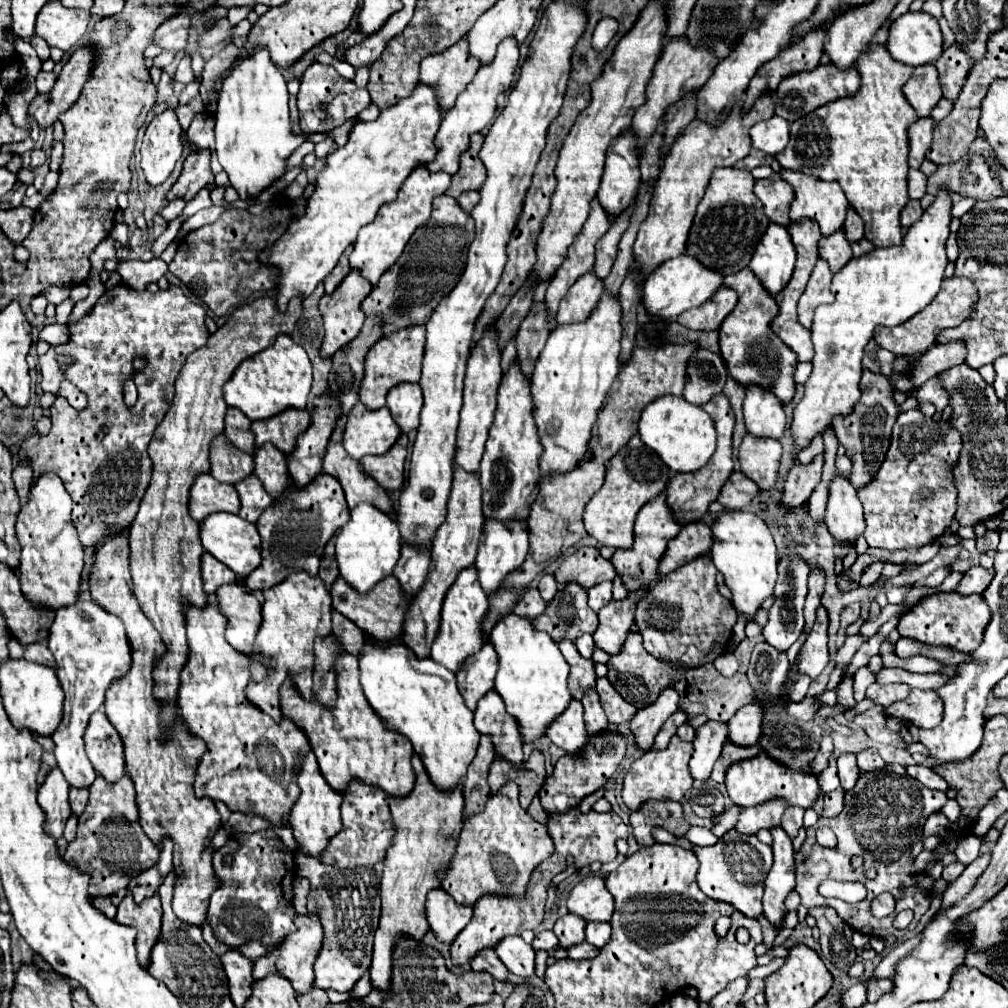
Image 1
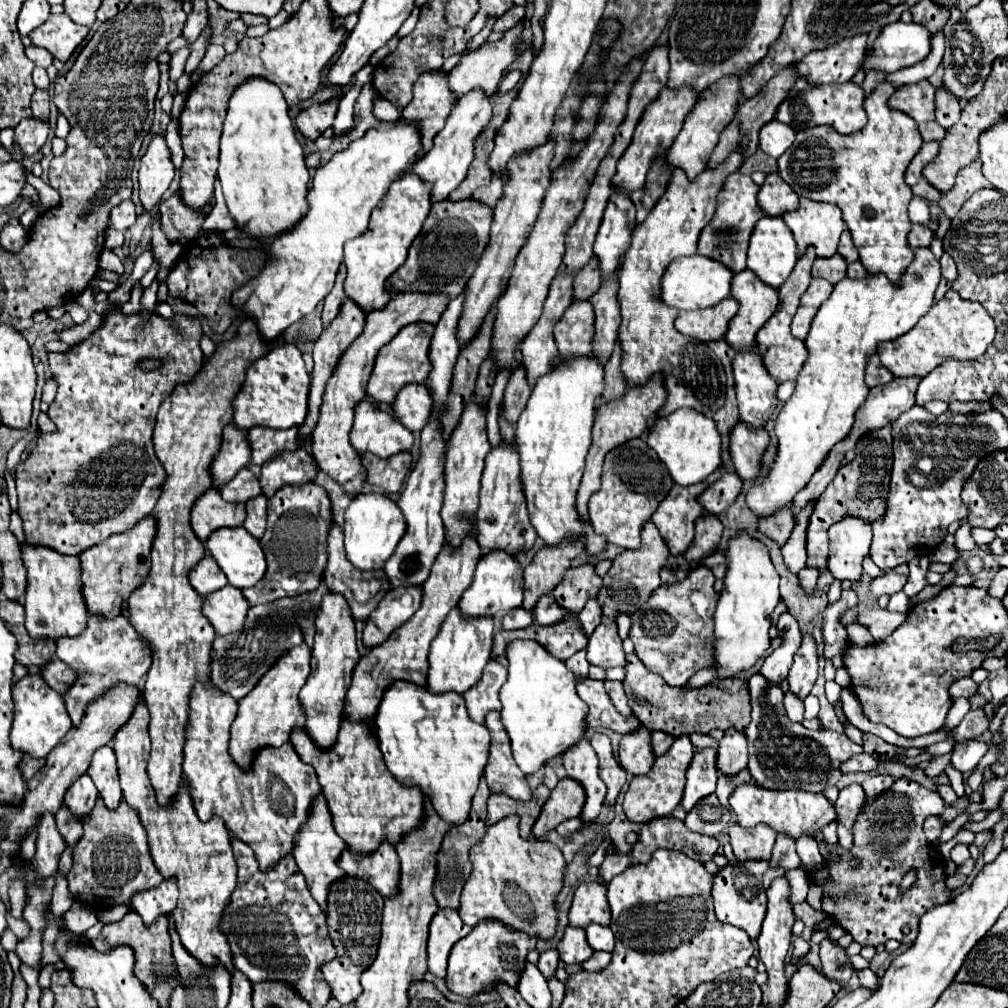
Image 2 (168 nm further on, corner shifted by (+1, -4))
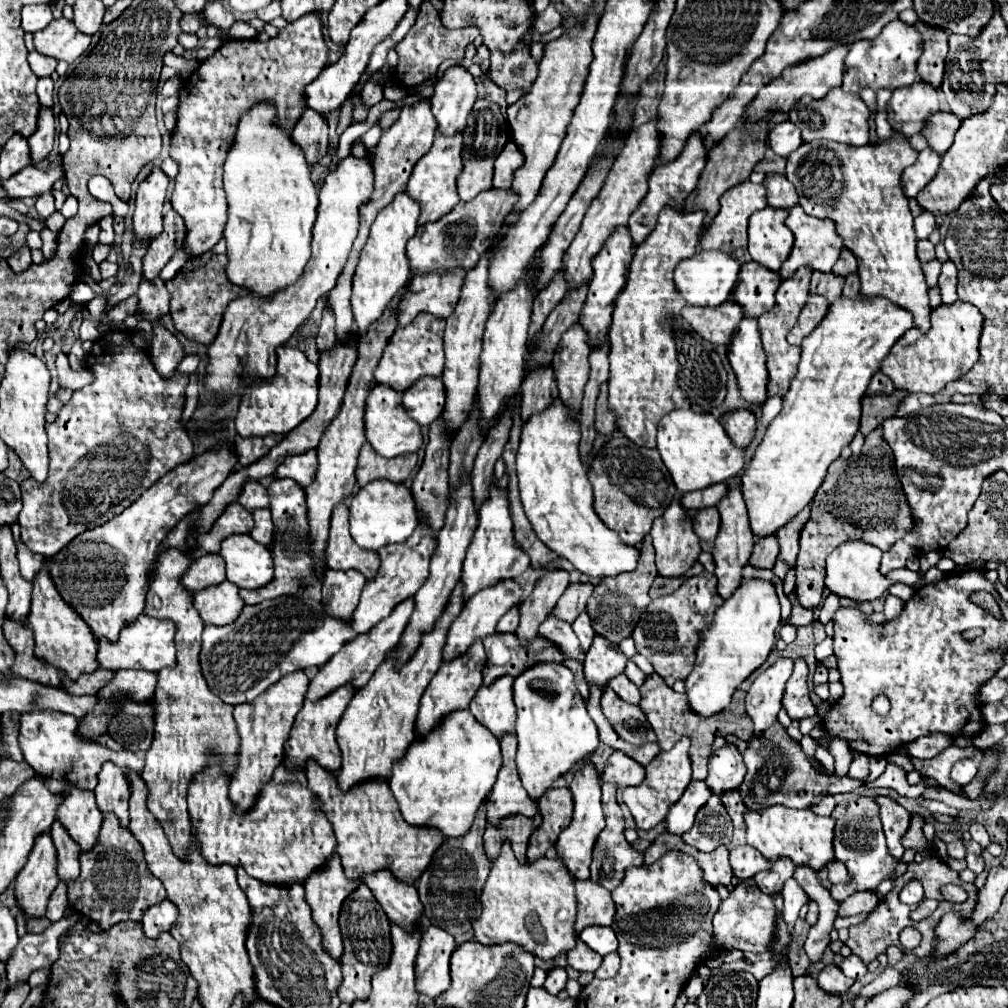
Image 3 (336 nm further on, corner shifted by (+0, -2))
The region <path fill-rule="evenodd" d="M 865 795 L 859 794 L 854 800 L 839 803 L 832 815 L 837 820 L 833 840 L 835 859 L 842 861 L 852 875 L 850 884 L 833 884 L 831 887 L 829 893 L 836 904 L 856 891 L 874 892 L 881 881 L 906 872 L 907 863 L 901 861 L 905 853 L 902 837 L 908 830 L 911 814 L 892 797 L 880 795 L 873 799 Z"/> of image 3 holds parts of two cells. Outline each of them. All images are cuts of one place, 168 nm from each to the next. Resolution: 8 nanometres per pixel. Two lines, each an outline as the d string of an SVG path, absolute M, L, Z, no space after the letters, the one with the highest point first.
M859 794L854 800L839 803L832 815L837 820L833 840L835 859L842 861L852 875L850 884L833 884L831 887L829 893L836 904L842 903L846 897L851 896L856 891L874 892L881 881L893 879L906 872L907 863L894 860L889 853L879 817L878 804L874 802L873 797L865 795Z
M880 795L874 798L874 802L879 807L879 817L889 853L894 860L901 860L905 853L902 837L903 833L908 830L911 814L902 805L898 805L892 797Z

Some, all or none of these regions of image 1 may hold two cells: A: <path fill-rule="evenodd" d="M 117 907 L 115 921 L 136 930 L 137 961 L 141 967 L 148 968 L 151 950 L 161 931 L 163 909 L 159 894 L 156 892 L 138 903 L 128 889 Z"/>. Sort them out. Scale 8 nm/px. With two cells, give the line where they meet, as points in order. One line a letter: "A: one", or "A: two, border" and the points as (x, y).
A: one

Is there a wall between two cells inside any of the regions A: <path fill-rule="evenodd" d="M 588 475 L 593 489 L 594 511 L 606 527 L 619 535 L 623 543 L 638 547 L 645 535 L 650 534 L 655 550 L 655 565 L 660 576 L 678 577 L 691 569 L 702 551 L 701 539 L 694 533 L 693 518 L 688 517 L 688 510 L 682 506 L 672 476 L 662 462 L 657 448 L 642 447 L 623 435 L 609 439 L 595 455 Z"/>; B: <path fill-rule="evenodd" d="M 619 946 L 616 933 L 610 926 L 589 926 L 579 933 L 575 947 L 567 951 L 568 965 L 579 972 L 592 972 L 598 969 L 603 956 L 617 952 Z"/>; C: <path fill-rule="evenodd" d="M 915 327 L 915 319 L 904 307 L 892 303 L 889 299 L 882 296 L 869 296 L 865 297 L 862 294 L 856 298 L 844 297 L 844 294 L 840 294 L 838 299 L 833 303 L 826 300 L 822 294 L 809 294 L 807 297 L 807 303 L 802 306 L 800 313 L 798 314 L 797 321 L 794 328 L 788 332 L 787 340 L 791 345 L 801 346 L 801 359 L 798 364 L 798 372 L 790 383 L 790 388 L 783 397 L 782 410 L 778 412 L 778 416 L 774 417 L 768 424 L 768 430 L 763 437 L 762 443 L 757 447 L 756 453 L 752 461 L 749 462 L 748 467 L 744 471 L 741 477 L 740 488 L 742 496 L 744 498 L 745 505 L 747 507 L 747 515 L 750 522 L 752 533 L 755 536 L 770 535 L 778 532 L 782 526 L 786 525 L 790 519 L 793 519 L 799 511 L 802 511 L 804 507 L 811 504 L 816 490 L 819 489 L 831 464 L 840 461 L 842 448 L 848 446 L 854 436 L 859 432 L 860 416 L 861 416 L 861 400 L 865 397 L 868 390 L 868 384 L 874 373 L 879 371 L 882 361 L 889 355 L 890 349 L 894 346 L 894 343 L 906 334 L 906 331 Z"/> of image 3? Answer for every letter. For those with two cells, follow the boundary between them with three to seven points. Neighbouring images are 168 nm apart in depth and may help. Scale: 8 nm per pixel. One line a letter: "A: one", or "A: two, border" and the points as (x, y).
A: two, border (678, 496), (652, 522), (649, 533)
B: two, border (578, 937), (590, 948), (602, 956)
C: two, border (831, 303), (818, 324), (800, 342), (801, 345)

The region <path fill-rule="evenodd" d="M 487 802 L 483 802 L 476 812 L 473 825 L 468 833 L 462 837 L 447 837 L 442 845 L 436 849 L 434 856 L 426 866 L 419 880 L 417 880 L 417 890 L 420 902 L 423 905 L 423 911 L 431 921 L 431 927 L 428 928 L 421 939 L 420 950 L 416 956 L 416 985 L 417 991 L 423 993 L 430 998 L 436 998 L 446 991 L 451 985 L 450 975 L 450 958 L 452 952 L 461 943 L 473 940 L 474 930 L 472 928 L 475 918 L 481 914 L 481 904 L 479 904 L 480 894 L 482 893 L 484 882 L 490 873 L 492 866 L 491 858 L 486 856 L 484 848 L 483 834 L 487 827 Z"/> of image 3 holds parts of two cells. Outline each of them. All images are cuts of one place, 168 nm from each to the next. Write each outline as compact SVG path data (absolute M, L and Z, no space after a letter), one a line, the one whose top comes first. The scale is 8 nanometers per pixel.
M485 801L478 808L468 833L462 837L444 839L416 884L423 911L429 917L431 925L451 933L457 940L457 946L473 940L472 925L475 918L481 914L479 898L492 866L492 859L486 856L483 842L483 834L487 827L486 805Z
M431 925L421 939L416 956L417 991L436 998L451 985L450 958L457 940L436 925Z

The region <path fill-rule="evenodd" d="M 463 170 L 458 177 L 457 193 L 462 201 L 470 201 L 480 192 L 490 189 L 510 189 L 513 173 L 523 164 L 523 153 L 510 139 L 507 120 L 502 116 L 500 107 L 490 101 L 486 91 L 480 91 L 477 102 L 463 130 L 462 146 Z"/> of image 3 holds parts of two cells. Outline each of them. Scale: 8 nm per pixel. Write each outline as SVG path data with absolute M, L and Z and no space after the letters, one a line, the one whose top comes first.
M480 91L478 100L474 102L472 112L470 112L466 127L463 130L463 170L457 182L457 193L460 200L470 201L477 197L480 192L493 189L495 160L509 140L508 122L502 116L500 107L494 101L490 101L490 95L486 91Z
M510 139L500 155L496 157L493 175L492 188L510 189L512 185L513 173L523 164L523 153L513 144Z

